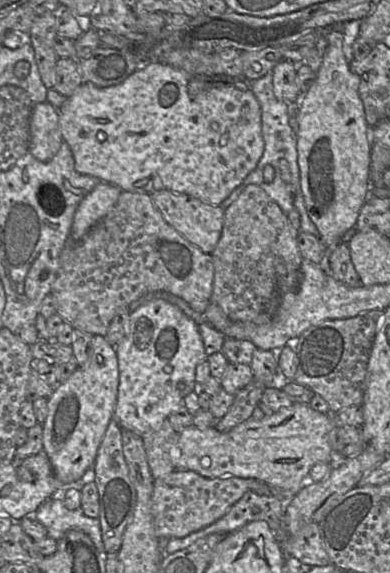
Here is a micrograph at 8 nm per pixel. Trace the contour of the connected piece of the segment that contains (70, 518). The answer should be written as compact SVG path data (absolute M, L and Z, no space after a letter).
M60 495L43 502L32 517L47 529L49 538L58 540L67 530L80 529L91 538L100 552L105 552L99 519L86 516L81 508L67 509Z

